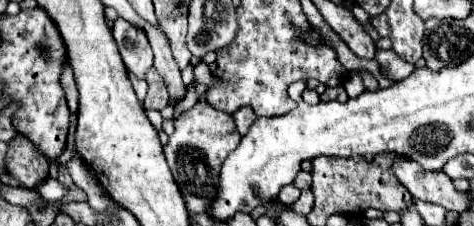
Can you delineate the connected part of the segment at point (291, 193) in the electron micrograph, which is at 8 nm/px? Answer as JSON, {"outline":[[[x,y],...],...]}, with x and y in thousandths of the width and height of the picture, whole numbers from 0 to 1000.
{"outline":[[[614,814],[614,823],[601,823],[601,832],[589,850],[589,876],[597,885],[597,903],[618,903],[618,894],[627,894],[631,858],[635,858],[635,841]]]}

